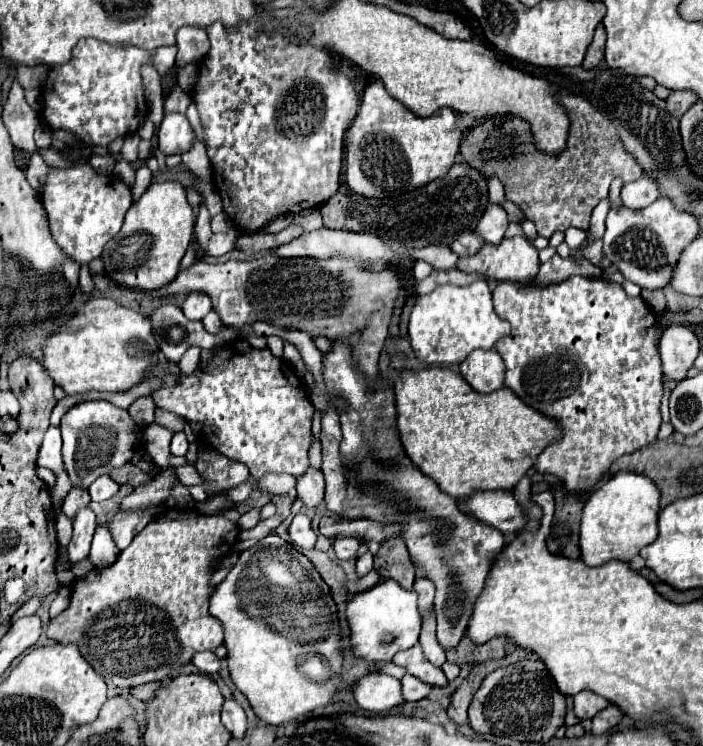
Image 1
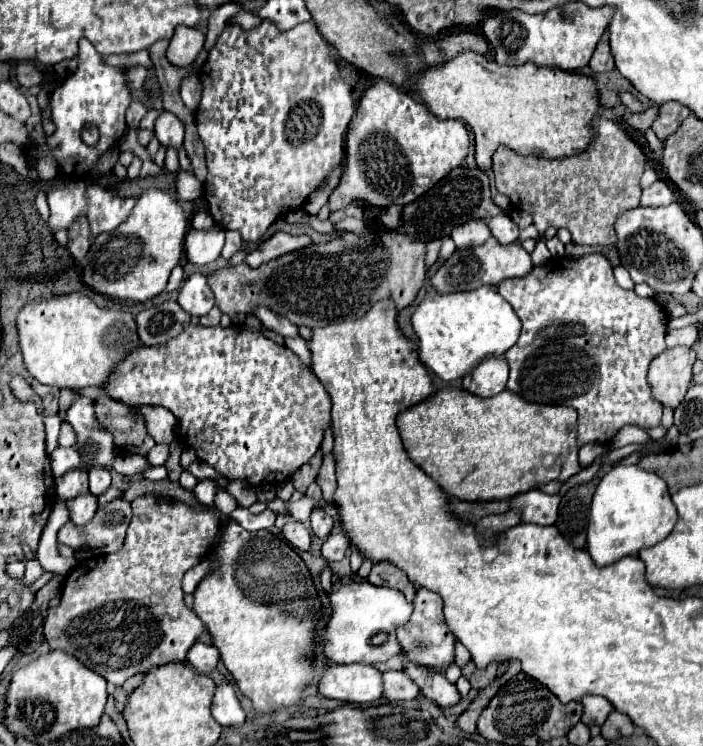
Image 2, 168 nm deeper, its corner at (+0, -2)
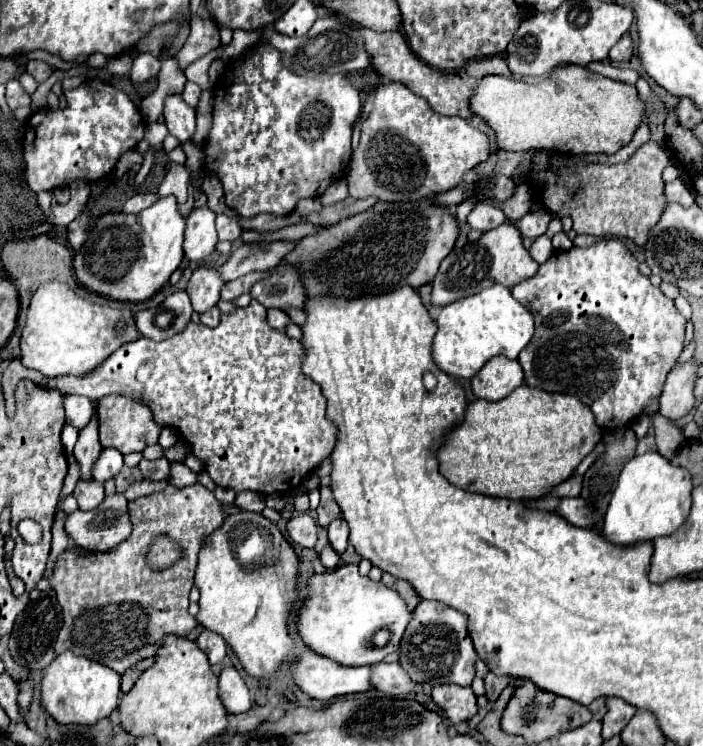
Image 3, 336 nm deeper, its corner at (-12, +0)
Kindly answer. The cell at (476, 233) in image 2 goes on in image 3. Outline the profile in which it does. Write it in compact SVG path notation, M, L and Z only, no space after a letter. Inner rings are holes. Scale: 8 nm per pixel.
M490 202L476 204L472 208L472 212L468 214L468 226L472 230L482 230L482 232L492 230L492 228L504 224L504 220L506 220L504 218L504 212L498 206L490 204Z

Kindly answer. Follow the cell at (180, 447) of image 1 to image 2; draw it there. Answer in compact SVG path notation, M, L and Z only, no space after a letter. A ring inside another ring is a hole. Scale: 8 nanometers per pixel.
M156 444L150 452L148 452L148 462L152 466L162 466L170 456L170 444Z

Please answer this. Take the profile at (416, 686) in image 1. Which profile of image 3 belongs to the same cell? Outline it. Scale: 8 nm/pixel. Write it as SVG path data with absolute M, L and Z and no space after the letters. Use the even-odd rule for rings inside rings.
M378 662L372 664L372 688L388 694L388 696L400 696L414 688L416 684L408 678L408 674L402 670L400 664L386 664Z

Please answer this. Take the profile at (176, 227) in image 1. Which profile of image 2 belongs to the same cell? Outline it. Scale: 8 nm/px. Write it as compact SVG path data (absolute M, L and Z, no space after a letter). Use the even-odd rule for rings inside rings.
M152 188L146 190L128 220L116 228L112 234L100 234L84 260L84 282L98 290L100 294L146 302L166 290L172 268L180 262L184 254L184 238L188 232L188 218L174 194Z

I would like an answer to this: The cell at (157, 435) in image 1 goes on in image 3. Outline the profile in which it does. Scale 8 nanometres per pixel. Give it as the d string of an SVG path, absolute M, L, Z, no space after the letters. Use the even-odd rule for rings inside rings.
M110 394L100 398L96 402L96 408L100 420L100 442L104 448L116 448L120 454L130 454L130 452L142 452L146 446L156 444L162 428L154 422L152 412L142 402L124 398L120 394Z

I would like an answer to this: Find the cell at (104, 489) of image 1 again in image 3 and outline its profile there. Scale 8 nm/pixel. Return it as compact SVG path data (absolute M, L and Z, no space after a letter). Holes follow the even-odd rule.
M104 448L100 452L100 458L96 460L96 466L92 466L92 478L98 482L106 482L108 478L114 478L122 466L122 454L118 450Z

